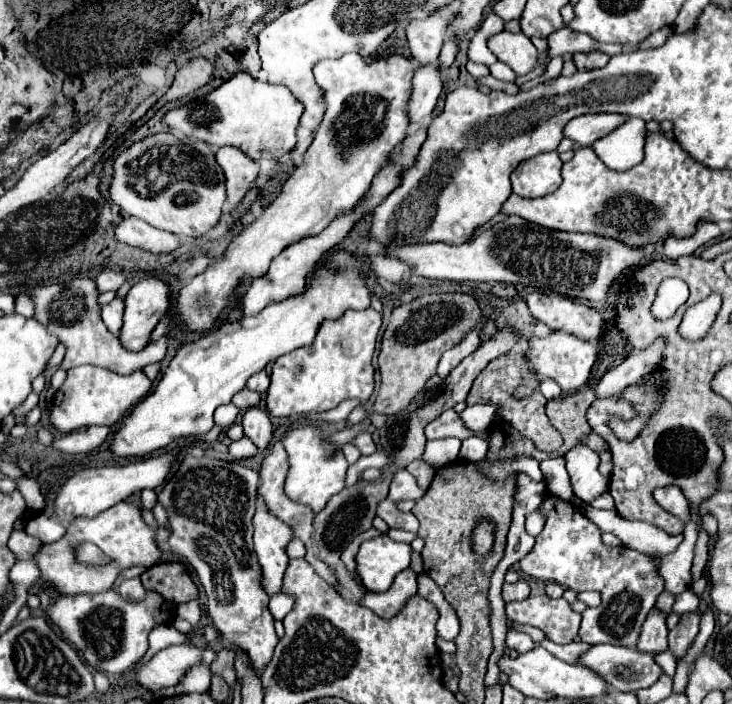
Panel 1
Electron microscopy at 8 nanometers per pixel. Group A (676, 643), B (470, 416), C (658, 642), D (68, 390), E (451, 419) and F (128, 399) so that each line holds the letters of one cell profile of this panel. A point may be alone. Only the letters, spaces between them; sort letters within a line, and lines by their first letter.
A
B
C
D F
E

